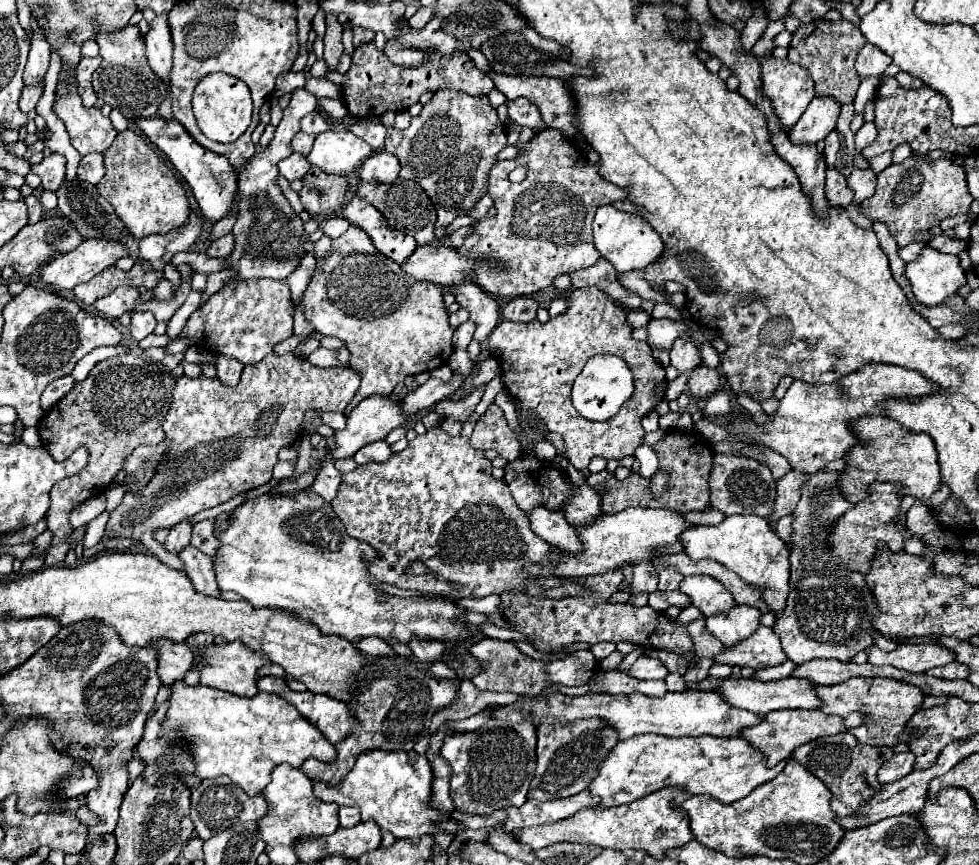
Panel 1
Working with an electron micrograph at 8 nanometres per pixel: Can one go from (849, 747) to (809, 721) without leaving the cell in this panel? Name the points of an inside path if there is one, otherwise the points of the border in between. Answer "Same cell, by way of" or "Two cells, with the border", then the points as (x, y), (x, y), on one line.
Two cells, with the border (791, 758), (792, 751), (800, 745), (805, 745), (808, 741), (813, 741), (815, 738), (826, 735), (849, 731)

